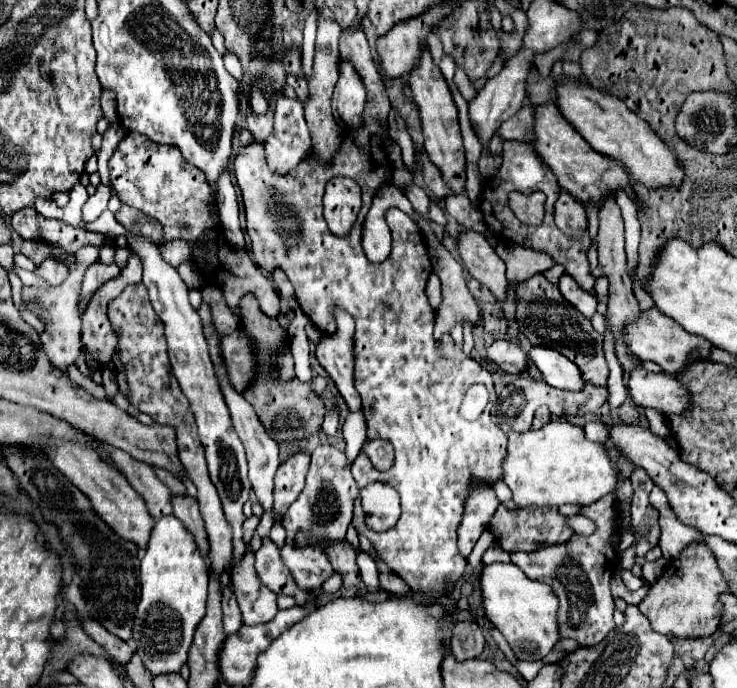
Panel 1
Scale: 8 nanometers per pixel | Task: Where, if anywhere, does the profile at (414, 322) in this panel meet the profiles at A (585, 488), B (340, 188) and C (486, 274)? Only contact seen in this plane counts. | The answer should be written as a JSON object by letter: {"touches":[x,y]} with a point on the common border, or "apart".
{"A":{"touches":[504,455]},"B":{"touches":[322,205]},"C":"apart"}

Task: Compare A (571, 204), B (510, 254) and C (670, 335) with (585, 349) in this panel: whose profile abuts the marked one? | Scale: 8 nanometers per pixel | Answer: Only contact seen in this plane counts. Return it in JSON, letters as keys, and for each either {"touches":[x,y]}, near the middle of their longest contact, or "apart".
{"A":"apart","B":{"touches":[527,279]},"C":"apart"}

